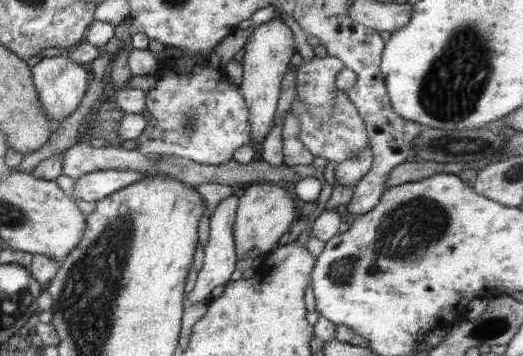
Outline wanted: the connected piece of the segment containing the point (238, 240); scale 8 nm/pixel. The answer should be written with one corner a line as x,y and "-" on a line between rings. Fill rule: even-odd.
258,182
245,189
244,195
240,197
233,224
233,241
238,263
242,263
245,253
254,248
270,252
278,246
281,237
289,230
291,222
297,216
297,204
293,198
285,188
281,188
281,183

